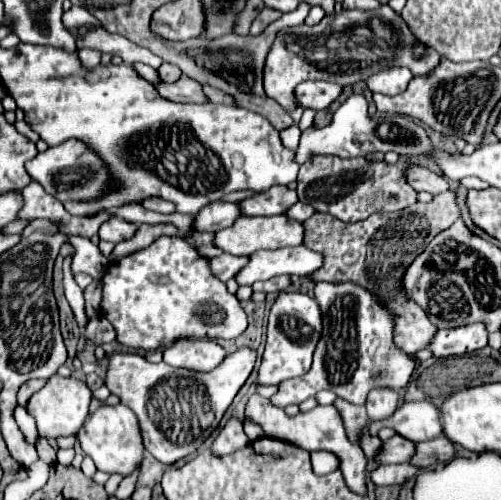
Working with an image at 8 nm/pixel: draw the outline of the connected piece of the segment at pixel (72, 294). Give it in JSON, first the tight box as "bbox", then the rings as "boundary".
{"bbox":[63,258,89,330],"boundary":[[[65,258],[63,262],[63,286],[65,286],[65,296],[69,300],[69,306],[75,314],[75,320],[79,324],[79,328],[83,330],[85,324],[89,322],[87,314],[85,314],[85,306],[83,306],[83,290],[77,286],[77,282],[71,276],[71,258]]]}

